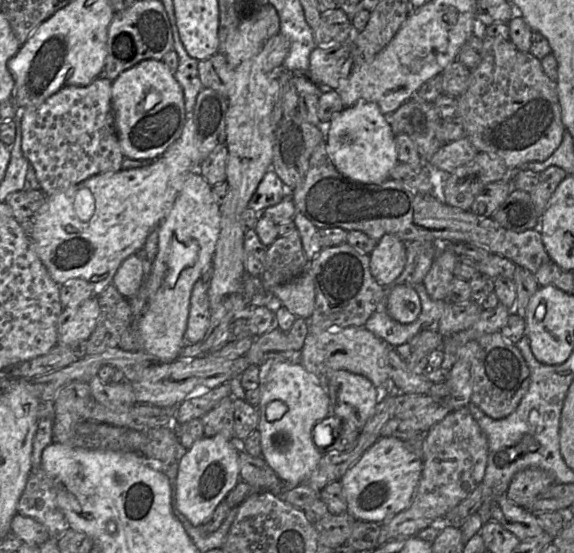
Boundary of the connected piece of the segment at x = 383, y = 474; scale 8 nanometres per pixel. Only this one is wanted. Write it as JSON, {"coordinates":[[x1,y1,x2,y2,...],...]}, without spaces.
{"coordinates":[[379,437,367,449,359,461,340,479,344,496,347,500,347,513,356,521,381,523,406,510,412,503,423,469,423,461,412,451,406,441,393,437]]}

